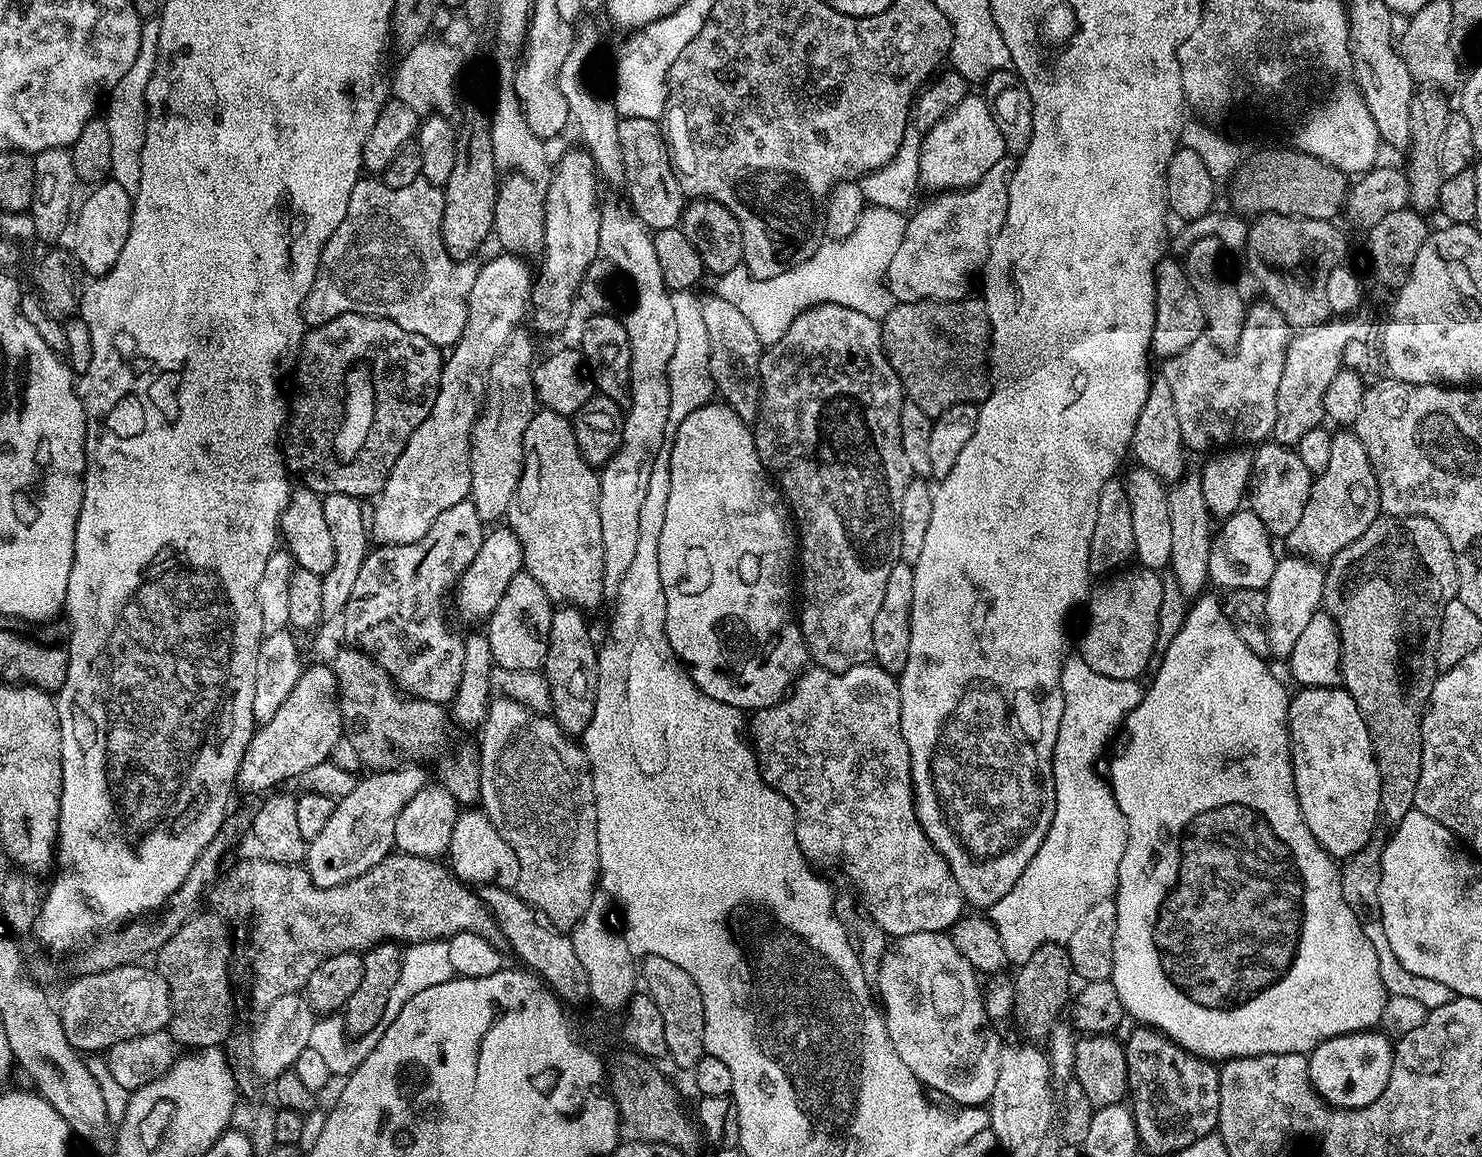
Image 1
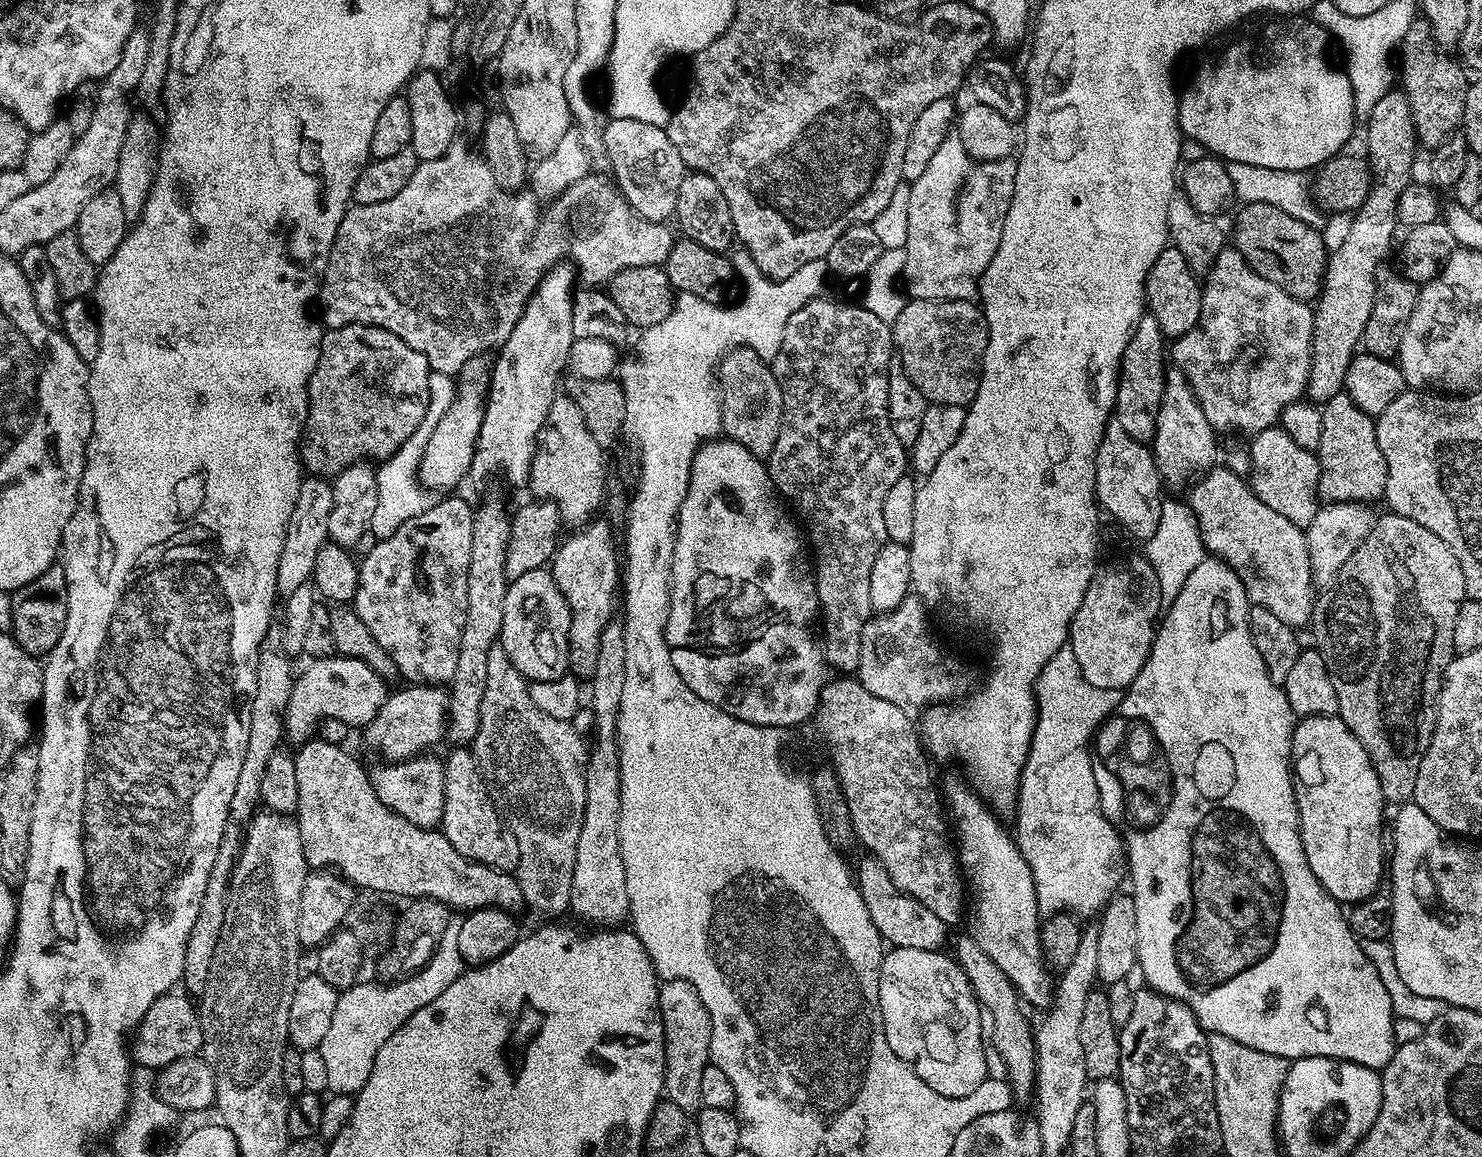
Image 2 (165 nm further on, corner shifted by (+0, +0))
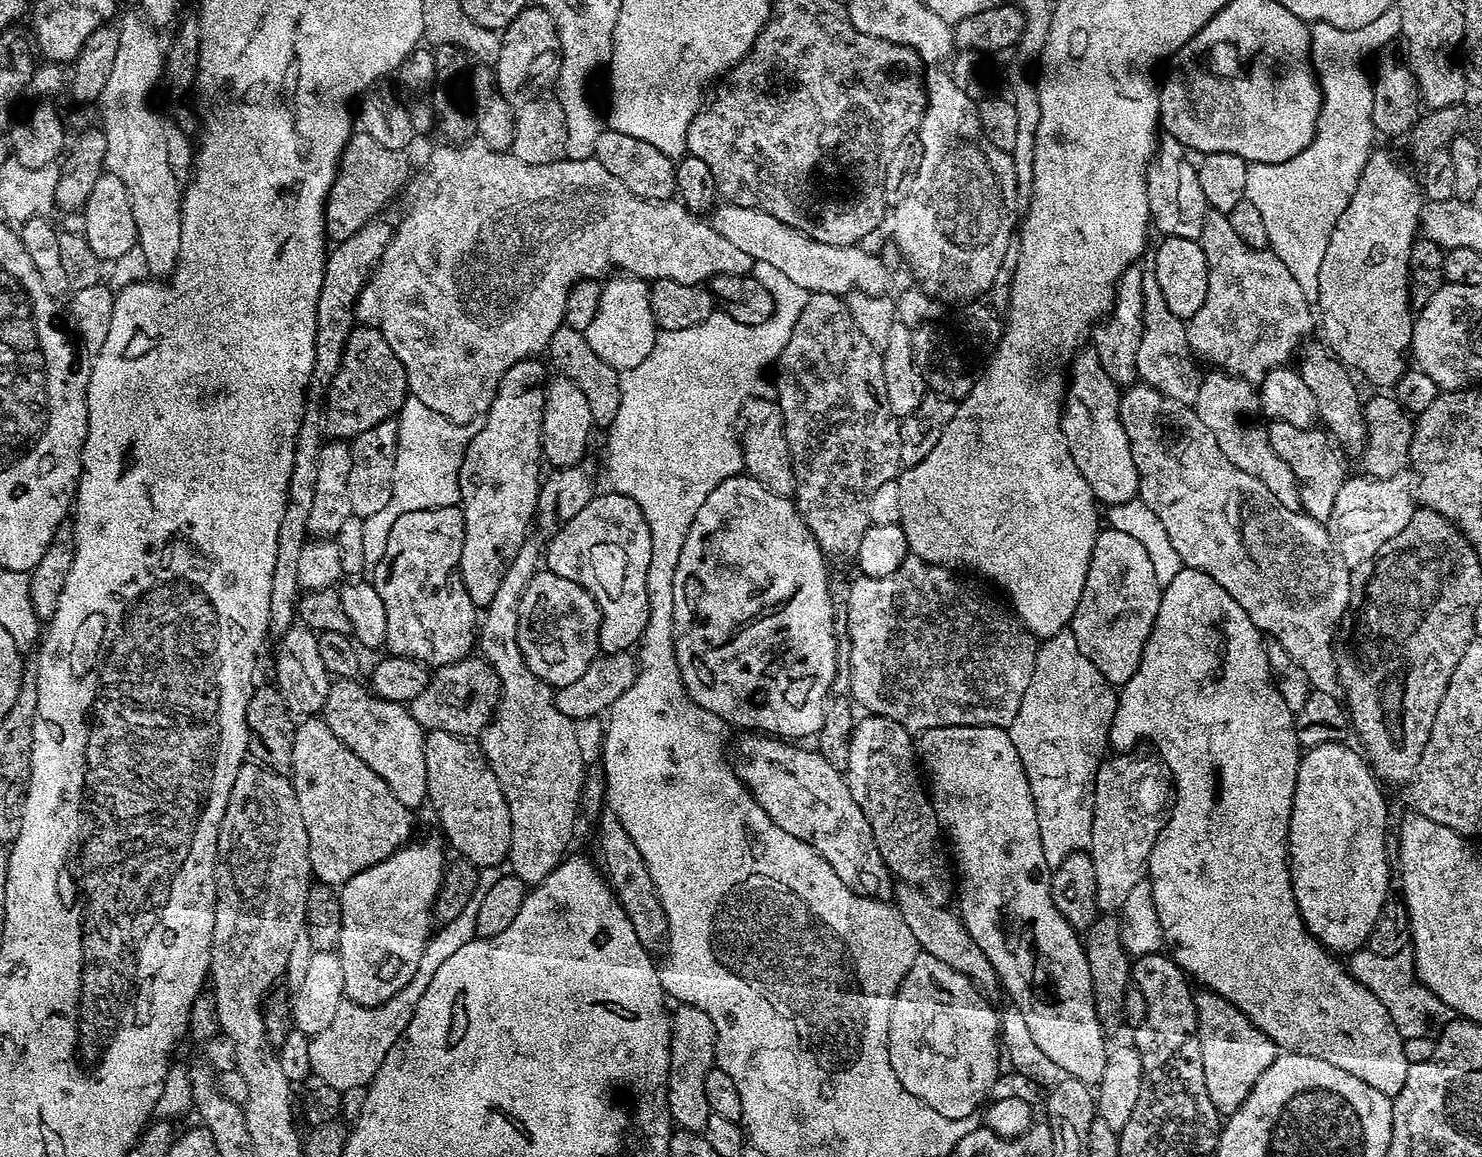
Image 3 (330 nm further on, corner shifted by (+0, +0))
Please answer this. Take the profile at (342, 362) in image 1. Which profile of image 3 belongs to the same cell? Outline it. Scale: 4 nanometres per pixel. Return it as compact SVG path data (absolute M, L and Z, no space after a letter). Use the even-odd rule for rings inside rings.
M363 326L353 327L346 338L340 363L326 391L328 401L322 411L322 424L332 438L351 438L370 430L370 426L378 426L378 422L393 419L410 395L406 370L394 350L390 350L386 338L378 330Z

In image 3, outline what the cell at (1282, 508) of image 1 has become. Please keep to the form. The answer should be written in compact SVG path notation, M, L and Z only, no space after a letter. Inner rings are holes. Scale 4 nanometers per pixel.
M1277 420L1271 421L1267 430L1270 446L1278 450L1278 458L1282 458L1286 466L1290 466L1300 485L1300 506L1304 515L1327 522L1332 516L1334 502L1338 499L1338 490L1342 490L1346 479L1344 464L1340 461L1341 453L1334 447L1329 433L1319 427L1299 428Z

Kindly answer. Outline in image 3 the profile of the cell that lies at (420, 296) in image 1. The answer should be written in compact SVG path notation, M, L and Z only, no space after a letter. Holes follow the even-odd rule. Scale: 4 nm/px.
M479 138L467 140L459 146L443 147L436 148L429 154L424 173L417 180L415 177L411 181L412 193L408 196L408 209L405 210L400 225L395 225L392 239L379 263L365 281L355 302L354 316L363 327L378 330L382 338L386 338L390 350L394 350L398 362L402 362L406 370L410 395L456 424L467 426L471 420L479 421L487 417L494 402L494 394L498 390L498 382L502 382L502 374L506 374L506 370L510 370L510 366L518 362L539 357L547 349L554 330L558 330L564 324L566 298L572 285L578 281L594 280L613 270L619 270L645 282L673 280L700 286L705 282L711 282L716 276L746 276L752 271L754 261L750 254L737 250L730 242L726 242L726 238L722 238L712 229L707 219L697 218L676 198L659 202L638 198L630 190L626 190L626 186L622 186L622 182L618 182L618 178L614 178L614 174L610 174L610 170L606 170L602 162L594 158L590 160L561 158L549 164L527 164L513 156L511 151L490 150L490 146L486 146L486 142Z

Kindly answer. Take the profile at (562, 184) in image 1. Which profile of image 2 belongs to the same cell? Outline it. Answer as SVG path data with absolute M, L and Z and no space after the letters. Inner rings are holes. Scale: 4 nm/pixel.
M561 262L549 270L540 280L534 294L526 302L522 318L518 326L506 338L506 342L495 353L496 360L492 364L492 377L488 383L488 398L484 405L484 417L480 433L476 439L476 453L468 467L468 476L474 483L492 480L501 476L508 484L528 483L528 471L536 453L536 438L544 428L546 414L550 414L550 402L556 399L558 389L556 383L565 375L569 367L568 356L572 352L572 343L577 340L574 334L572 309L572 293L577 283L578 273L571 263Z

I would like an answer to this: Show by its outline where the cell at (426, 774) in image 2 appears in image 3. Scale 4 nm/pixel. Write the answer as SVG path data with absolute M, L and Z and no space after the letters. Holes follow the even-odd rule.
M336 678L328 685L326 704L322 718L330 730L351 752L358 754L382 782L388 791L410 810L422 805L428 798L426 782L426 729L414 722L411 711L398 702L390 702L377 696L356 678Z

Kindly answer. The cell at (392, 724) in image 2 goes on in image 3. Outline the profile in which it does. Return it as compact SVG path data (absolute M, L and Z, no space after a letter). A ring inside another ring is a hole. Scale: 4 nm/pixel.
M470 654L465 660L439 665L429 675L426 690L422 690L422 694L418 694L418 698L412 700L410 711L414 722L418 722L426 730L446 730L446 734L476 738L492 720L492 714L496 711L496 704L499 700L500 683L494 670L484 661L483 656Z

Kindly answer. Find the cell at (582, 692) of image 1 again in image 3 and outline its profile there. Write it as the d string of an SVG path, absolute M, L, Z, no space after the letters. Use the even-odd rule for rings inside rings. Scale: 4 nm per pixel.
M611 490L593 495L592 501L574 518L563 521L560 528L546 544L547 571L558 574L558 578L570 578L570 582L578 582L598 602L600 611L600 652L628 652L635 649L642 638L642 630L646 630L648 617L648 599L646 598L646 569L650 566L650 526L646 526L646 518L642 518L642 510L638 510L638 502L634 498L626 498L626 494L618 494Z

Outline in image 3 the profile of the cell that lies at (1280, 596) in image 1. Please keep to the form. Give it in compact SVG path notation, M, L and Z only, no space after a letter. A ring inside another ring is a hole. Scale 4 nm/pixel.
M1367 474L1359 475L1353 480L1352 477L1345 479L1342 490L1338 490L1332 516L1326 522L1328 537L1334 542L1342 562L1346 562L1352 570L1372 561L1382 546L1390 542L1390 538L1406 530L1406 524L1410 522L1414 511L1413 489L1407 488L1400 476L1378 480Z

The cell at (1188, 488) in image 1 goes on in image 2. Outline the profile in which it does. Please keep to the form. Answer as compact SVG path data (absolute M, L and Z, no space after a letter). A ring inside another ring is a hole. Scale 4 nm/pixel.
M1169 367L1164 373L1164 393L1158 406L1156 433L1150 441L1152 456L1160 471L1161 481L1165 485L1184 483L1187 485L1188 478L1193 472L1203 474L1209 471L1214 464L1212 459L1216 456L1216 439L1218 433L1206 420L1190 382L1177 367Z

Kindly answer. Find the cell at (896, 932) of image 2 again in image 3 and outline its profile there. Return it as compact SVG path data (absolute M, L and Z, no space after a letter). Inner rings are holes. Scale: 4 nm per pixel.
M744 734L736 744L736 753L731 753L730 760L734 765L736 777L744 785L757 802L766 810L766 814L786 834L806 842L826 862L830 862L830 870L846 882L850 890L859 896L870 896L878 900L887 901L894 892L894 877L884 864L882 854L878 850L878 842L874 842L874 834L866 814L862 814L862 806L854 802L850 794L845 773L841 769L830 766L826 758L822 758L819 750L811 747L799 748L799 743L789 742L784 738L777 738L767 734Z

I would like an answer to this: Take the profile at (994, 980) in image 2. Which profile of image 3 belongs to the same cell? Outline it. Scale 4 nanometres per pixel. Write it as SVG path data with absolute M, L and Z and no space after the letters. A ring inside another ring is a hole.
M903 882L895 885L894 907L899 912L904 925L909 928L910 934L914 934L917 949L923 955L938 958L938 962L946 962L946 966L970 978L970 982L983 996L992 998L995 997L996 991L998 993L1001 991L1000 976L994 970L994 966L990 966L990 958L982 954L978 942L970 938L966 926L953 909L951 912L951 907L930 902L930 898L922 894L922 890Z

